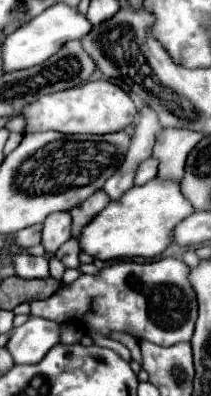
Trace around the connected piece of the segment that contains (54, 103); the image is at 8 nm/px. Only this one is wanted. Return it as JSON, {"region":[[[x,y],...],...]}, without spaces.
{"region":[[[108,80],[86,82],[82,86],[54,92],[44,98],[38,98],[24,108],[24,118],[28,122],[26,132],[44,132],[58,130],[62,134],[108,134],[120,132],[134,122],[136,106],[130,96],[116,84]]]}

